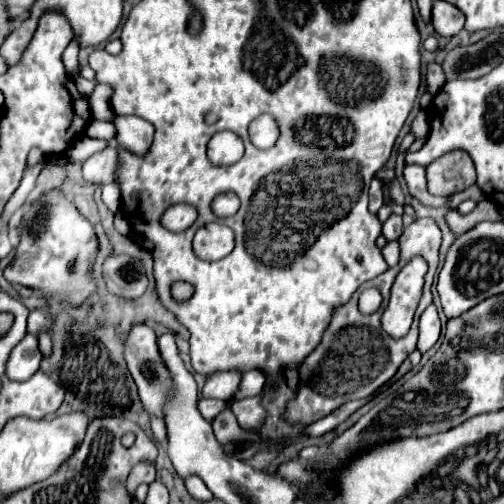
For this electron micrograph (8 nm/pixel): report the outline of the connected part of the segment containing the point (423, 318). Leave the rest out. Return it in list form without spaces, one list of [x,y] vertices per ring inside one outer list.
[[[428,305],[424,313],[420,315],[420,337],[418,337],[418,349],[426,353],[440,337],[440,319],[436,305]]]

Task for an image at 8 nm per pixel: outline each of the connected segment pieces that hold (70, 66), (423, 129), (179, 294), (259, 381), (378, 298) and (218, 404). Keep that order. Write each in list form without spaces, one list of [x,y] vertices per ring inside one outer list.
[[[76,35],[74,41],[70,41],[70,47],[64,51],[64,67],[68,75],[74,75],[74,69],[78,65],[78,49],[80,49],[80,37]]]
[[[418,111],[418,115],[410,123],[410,135],[414,135],[416,141],[424,139],[428,135],[428,123],[426,123],[426,113],[424,111]]]
[[[174,283],[171,287],[171,295],[176,302],[185,302],[192,297],[192,285],[190,283]]]
[[[246,371],[246,373],[242,375],[238,393],[236,393],[236,397],[234,398],[259,395],[262,392],[265,382],[266,377],[262,371]]]
[[[377,289],[363,291],[359,296],[359,310],[363,314],[371,314],[380,308],[382,300],[382,295]]]
[[[200,399],[198,403],[198,411],[204,415],[204,419],[216,419],[216,415],[220,415],[220,411],[226,409],[226,403],[220,399]]]

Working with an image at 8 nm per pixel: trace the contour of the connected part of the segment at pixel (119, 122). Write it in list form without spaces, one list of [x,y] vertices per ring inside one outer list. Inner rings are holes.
[[[116,115],[114,125],[118,131],[116,143],[132,153],[146,153],[152,145],[154,127],[136,115]]]

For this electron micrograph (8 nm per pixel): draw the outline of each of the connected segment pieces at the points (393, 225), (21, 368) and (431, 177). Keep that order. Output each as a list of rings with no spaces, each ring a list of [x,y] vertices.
[[[390,215],[384,223],[382,223],[382,235],[392,241],[392,239],[398,239],[402,233],[402,217],[398,215]]]
[[[26,333],[24,339],[12,349],[6,363],[6,377],[10,381],[26,381],[40,367],[42,353],[38,349],[38,339],[32,333]]]
[[[450,151],[444,153],[440,159],[434,159],[426,167],[428,191],[432,195],[448,197],[476,183],[474,163],[470,157],[466,163],[466,157],[466,151]]]

